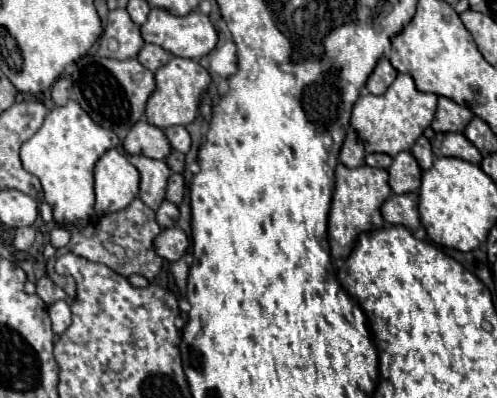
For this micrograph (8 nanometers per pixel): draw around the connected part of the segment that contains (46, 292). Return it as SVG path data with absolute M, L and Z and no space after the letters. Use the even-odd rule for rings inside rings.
M39 279L37 281L37 295L47 305L51 305L53 301L59 301L59 299L67 299L67 293L63 289L59 289L51 279Z

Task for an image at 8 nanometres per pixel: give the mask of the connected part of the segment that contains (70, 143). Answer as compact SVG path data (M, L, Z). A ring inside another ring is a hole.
M69 101L67 105L49 111L41 129L29 141L23 143L23 167L35 177L39 177L45 201L53 207L53 221L57 223L57 227L65 227L81 219L87 221L95 217L93 167L97 159L107 149L117 147L117 143L117 135L93 123L93 119L75 101Z

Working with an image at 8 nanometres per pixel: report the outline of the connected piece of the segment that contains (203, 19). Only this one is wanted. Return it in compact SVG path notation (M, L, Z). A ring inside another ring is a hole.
M153 7L149 11L147 23L141 25L141 37L143 37L145 43L159 45L171 55L185 57L185 59L195 59L195 61L205 57L217 43L217 33L215 33L215 29L213 29L213 25L211 25L207 15L203 15L203 13L189 13L189 15L177 17L177 15L171 15L169 11L159 9L159 7Z

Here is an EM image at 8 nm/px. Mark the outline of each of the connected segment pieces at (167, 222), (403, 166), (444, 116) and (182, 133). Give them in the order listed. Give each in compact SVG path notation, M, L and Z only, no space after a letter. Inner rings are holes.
M163 201L161 207L157 209L157 223L159 223L161 229L173 227L177 217L179 217L179 211L177 211L177 207L175 207L173 203L169 203L169 201Z
M409 151L393 157L389 171L389 187L393 193L415 193L421 185L421 169Z
M439 97L437 113L431 127L433 131L459 131L461 133L471 119L473 119L473 113L469 107L449 101L447 97Z
M181 125L169 127L169 129L165 129L165 135L167 135L169 143L171 143L171 149L181 151L181 153L187 153L189 151L191 137L189 137L189 133L187 133L185 127L181 127Z

